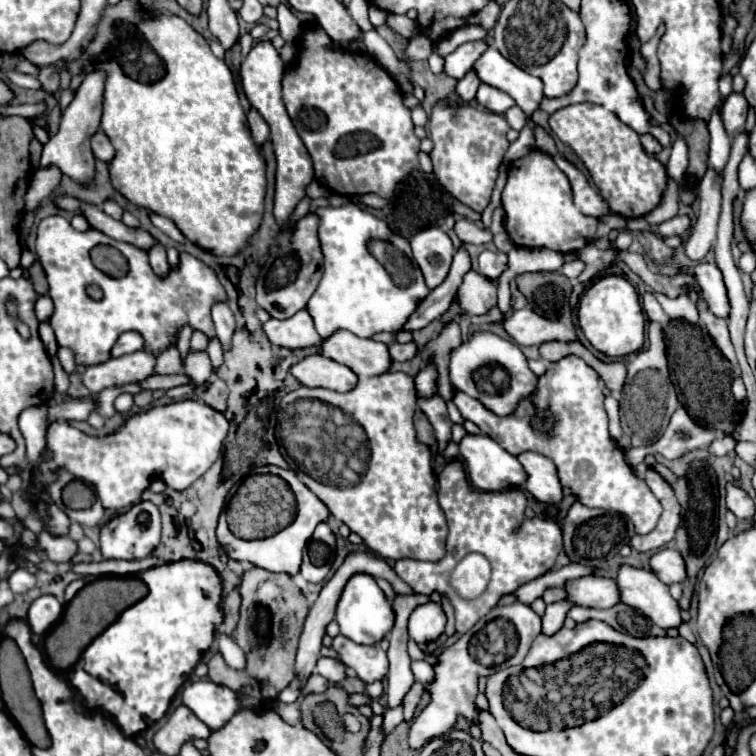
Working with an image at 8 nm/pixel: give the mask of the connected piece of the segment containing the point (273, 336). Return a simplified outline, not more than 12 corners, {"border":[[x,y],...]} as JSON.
{"border":[[306,310],[268,320],[272,344],[290,350],[322,342]]}

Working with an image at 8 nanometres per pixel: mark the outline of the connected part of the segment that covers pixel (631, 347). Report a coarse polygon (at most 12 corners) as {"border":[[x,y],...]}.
{"border":[[600,276],[578,302],[586,340],[610,358],[644,344],[646,318],[624,276]]}

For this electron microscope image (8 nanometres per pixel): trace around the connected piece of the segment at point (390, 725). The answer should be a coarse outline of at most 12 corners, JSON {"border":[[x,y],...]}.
{"border":[[390,708],[384,712],[382,730],[388,736],[400,722],[402,712]]}

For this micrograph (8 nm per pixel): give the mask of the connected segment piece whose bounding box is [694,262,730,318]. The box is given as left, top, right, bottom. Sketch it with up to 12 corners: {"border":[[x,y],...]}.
{"border":[[700,262],[694,274],[716,316],[728,318],[726,286],[716,264]]}

